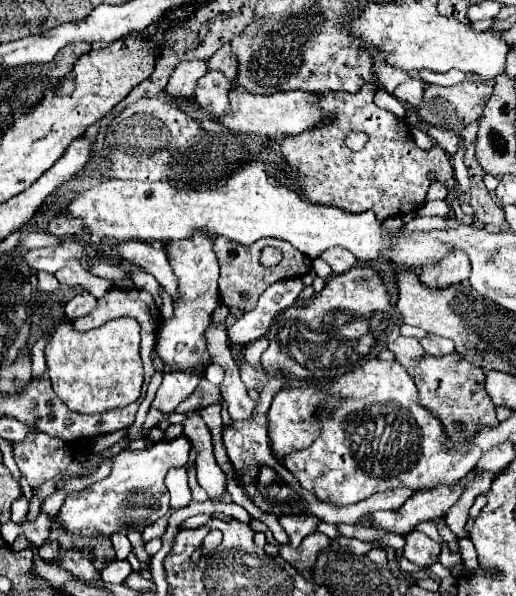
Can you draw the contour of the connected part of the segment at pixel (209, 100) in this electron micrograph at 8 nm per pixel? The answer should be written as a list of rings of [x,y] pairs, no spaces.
[[[208,71],[202,79],[198,79],[194,95],[200,105],[206,105],[216,115],[222,115],[228,111],[228,91],[232,87],[232,81],[228,81],[220,71]]]

